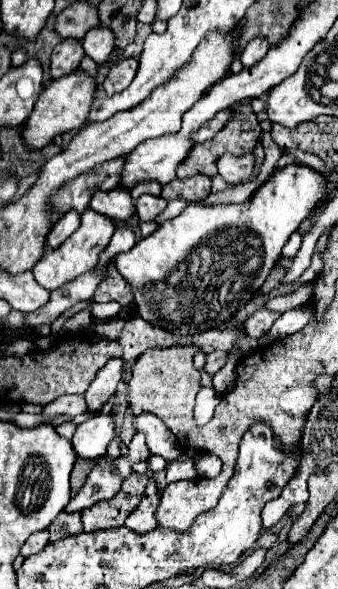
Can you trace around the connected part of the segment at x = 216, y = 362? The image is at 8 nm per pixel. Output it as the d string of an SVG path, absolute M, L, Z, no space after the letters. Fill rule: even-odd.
M210 352L210 354L206 354L206 366L204 366L204 370L208 372L208 374L216 374L222 366L226 364L226 352Z

